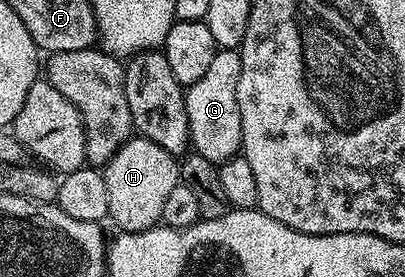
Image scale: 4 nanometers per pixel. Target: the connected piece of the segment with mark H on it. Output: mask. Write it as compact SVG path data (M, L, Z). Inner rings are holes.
M133 136L102 167L105 189L109 195L107 218L116 231L132 234L145 232L160 225L165 212L165 200L173 188L181 185L179 162L176 155L165 152L161 144L142 136Z

